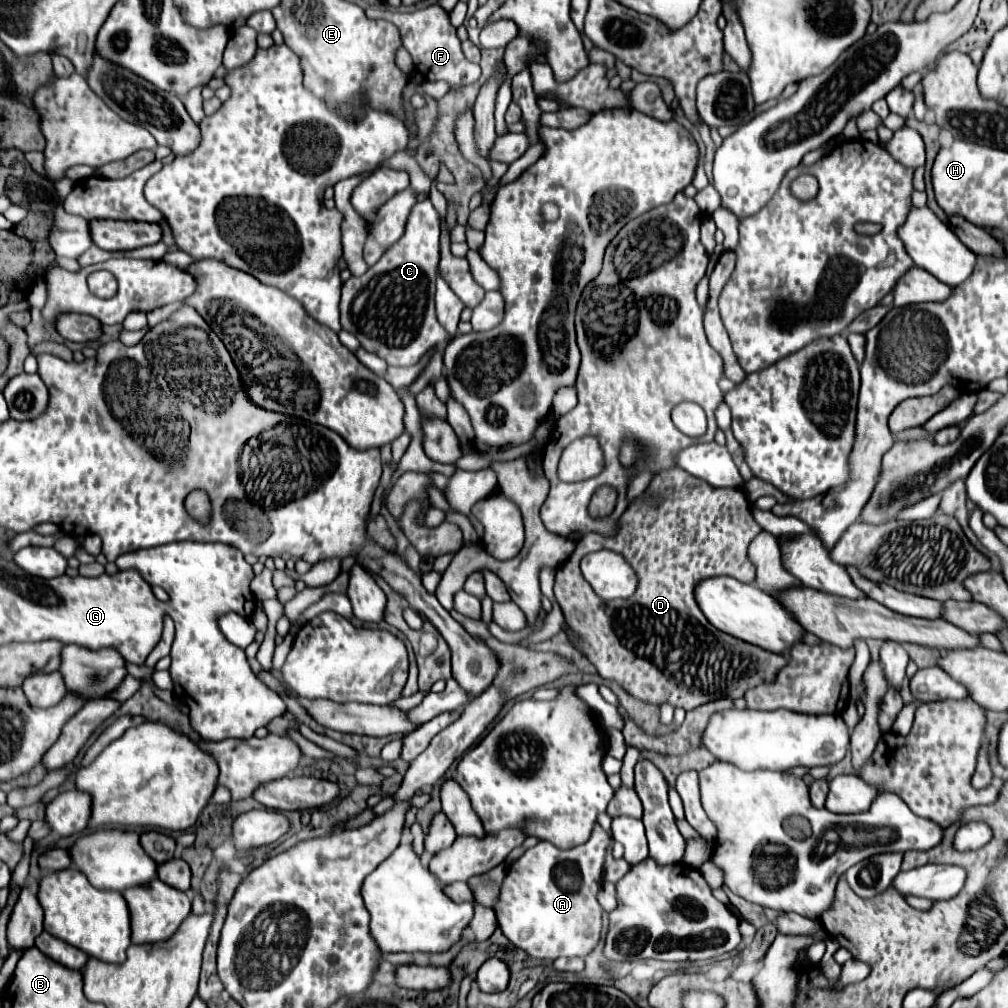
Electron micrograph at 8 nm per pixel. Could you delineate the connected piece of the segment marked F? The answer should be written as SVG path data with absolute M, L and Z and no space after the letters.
M429 6L423 10L415 10L415 12L389 12L389 10L367 8L365 14L367 14L367 18L375 18L375 20L383 18L387 22L393 22L399 28L403 46L411 54L415 68L423 78L427 78L431 82L445 80L451 84L451 88L457 88L461 84L473 84L479 80L481 67L479 64L471 64L463 58L461 42L455 34L455 28L449 22L449 14L443 8Z

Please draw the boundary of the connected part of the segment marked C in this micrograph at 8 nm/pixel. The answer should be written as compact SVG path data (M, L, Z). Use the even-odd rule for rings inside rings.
M431 200L417 202L407 218L407 226L400 240L371 266L363 276L351 276L343 284L341 292L341 326L351 332L365 350L383 358L389 366L413 366L423 354L435 348L439 342L449 342L451 336L445 334L443 326L437 322L435 314L435 280L439 268L439 214Z

